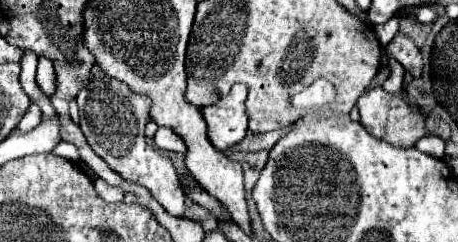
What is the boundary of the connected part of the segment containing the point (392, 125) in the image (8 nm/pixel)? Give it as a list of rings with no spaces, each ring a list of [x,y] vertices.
[[[371,87],[361,95],[357,101],[359,115],[361,115],[361,125],[375,137],[391,141],[397,147],[409,147],[415,145],[417,139],[431,135],[431,131],[425,127],[425,113],[421,109],[413,109],[411,103],[399,95],[399,93],[387,93],[383,87]]]

